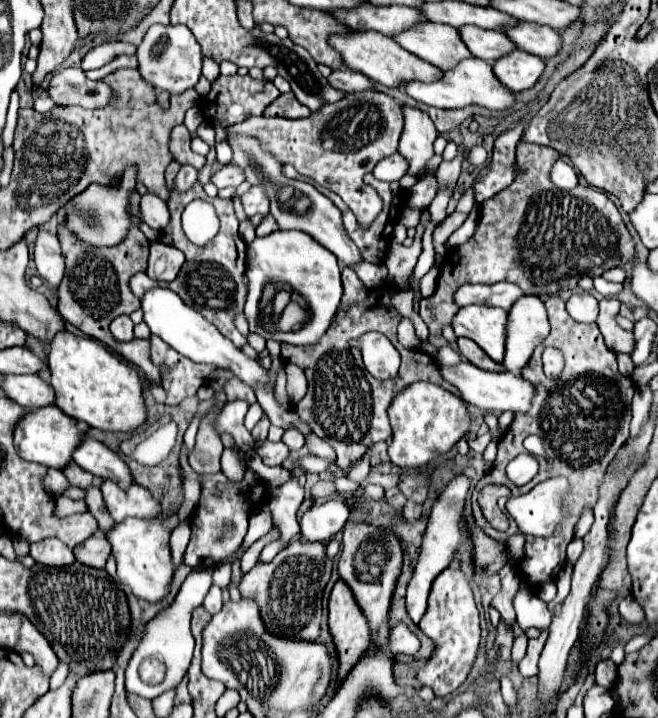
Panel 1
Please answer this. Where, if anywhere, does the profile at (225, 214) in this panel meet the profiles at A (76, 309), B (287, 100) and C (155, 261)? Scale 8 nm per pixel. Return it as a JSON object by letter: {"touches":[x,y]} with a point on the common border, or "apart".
{"A":{"touches":[129,285]},"B":"apart","C":{"touches":[179,269]}}

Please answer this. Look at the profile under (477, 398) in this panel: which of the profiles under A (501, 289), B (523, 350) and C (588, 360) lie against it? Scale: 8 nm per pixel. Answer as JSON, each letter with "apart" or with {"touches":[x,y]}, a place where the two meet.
{"A":"apart","B":{"touches":[512,372]},"C":{"touches":[532,398]}}

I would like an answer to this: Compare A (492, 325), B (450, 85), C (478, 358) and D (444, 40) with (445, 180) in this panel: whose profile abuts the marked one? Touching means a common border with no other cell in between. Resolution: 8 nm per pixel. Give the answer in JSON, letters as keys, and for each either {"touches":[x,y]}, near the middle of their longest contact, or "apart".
{"A":"apart","B":"apart","C":"apart","D":"apart"}

